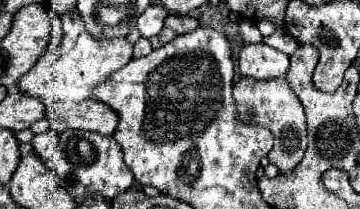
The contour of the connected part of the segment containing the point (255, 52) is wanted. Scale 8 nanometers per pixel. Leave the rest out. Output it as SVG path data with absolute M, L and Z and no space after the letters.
M245 44L239 50L237 64L241 76L267 80L267 78L277 78L287 74L289 56L265 44Z

